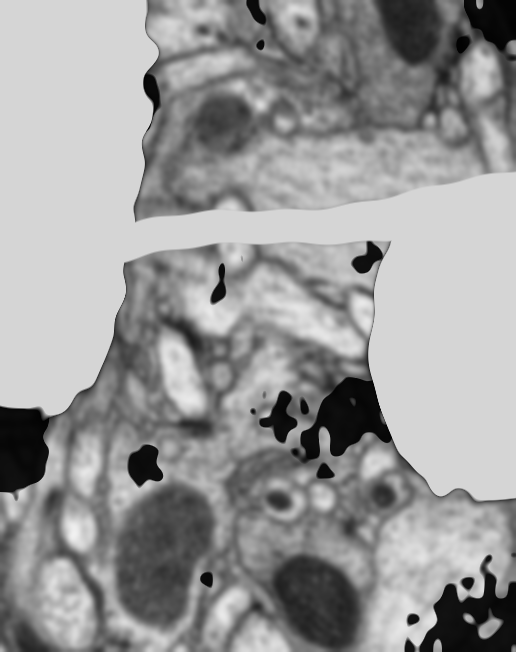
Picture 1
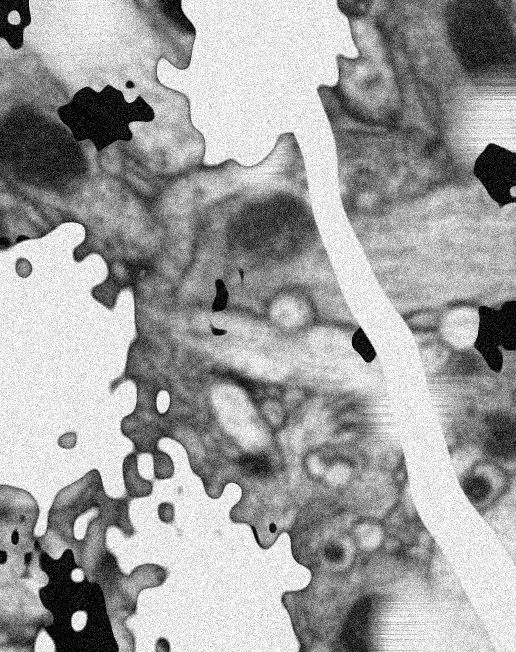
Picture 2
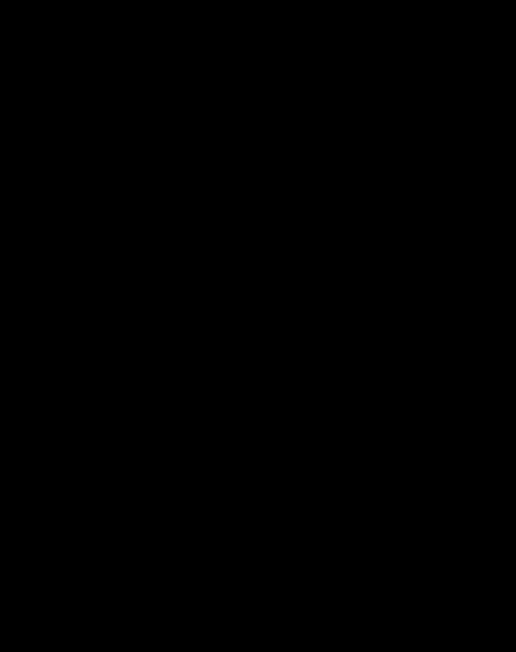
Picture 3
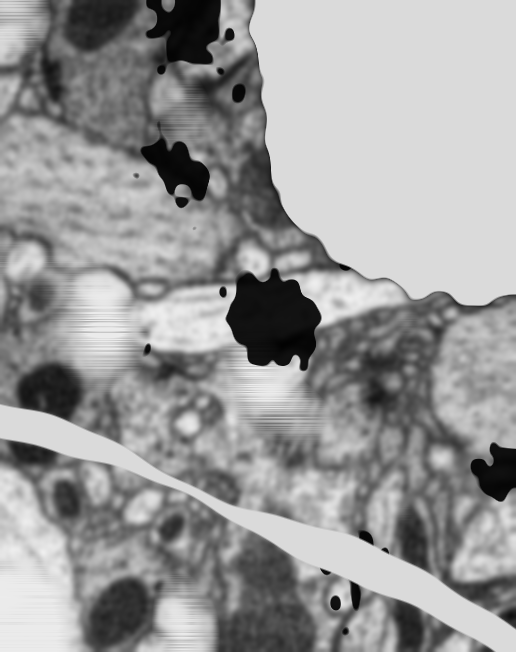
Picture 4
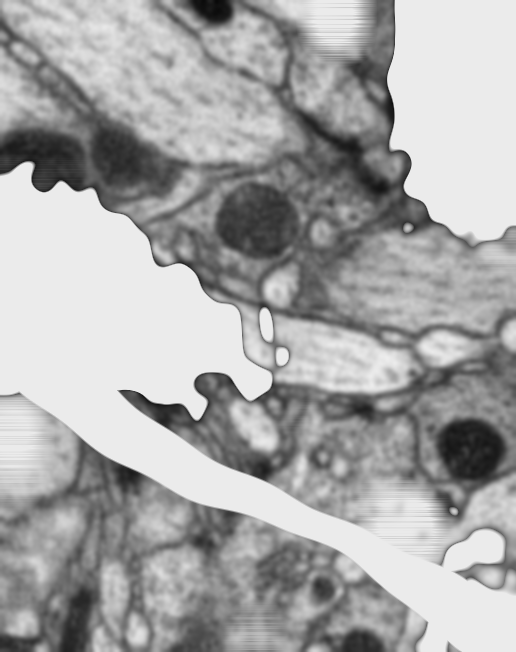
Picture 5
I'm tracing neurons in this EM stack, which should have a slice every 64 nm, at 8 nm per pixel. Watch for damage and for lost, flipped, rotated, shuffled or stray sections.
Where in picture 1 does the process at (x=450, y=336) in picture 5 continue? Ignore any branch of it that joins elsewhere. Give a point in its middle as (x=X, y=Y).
(x=368, y=315)

